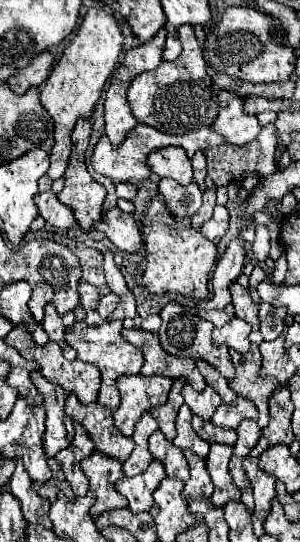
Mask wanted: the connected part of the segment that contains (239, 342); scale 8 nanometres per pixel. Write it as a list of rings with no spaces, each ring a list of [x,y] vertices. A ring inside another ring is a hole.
[[[232,318],[228,324],[224,324],[222,328],[214,328],[212,332],[212,344],[214,346],[228,346],[240,354],[246,354],[250,348],[250,324],[246,324],[240,318]]]

